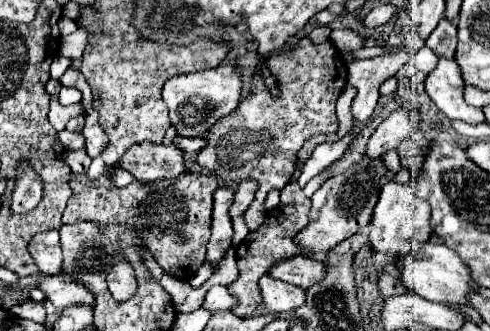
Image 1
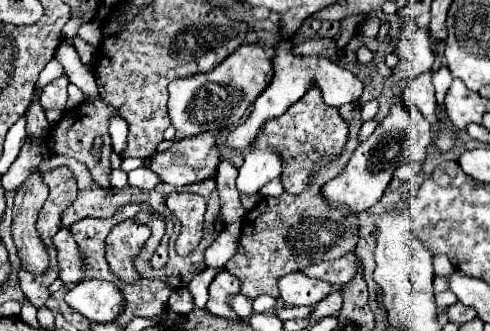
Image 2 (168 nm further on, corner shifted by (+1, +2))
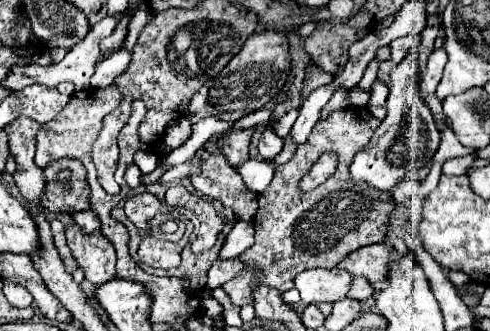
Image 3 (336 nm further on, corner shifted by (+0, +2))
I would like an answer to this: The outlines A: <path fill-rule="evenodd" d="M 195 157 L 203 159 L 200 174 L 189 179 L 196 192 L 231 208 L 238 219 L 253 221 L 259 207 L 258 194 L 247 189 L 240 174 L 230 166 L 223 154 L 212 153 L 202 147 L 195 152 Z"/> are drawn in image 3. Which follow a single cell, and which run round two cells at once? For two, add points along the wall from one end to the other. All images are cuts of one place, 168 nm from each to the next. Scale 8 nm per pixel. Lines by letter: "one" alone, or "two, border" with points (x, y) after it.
A: one

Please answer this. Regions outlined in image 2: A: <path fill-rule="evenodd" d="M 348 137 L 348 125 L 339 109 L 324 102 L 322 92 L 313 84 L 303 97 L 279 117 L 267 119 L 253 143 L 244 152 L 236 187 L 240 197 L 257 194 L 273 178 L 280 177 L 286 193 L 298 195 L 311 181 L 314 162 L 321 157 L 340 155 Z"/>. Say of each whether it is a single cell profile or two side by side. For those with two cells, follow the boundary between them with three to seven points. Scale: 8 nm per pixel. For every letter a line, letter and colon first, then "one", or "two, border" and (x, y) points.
A: two, border (247, 150), (272, 148), (280, 159), (280, 176)

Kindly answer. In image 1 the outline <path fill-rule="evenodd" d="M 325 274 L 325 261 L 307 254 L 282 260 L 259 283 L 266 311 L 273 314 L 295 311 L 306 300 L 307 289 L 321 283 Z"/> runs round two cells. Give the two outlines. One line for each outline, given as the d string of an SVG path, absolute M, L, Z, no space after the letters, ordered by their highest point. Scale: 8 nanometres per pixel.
M307 254L282 260L282 262L273 266L269 272L269 275L273 278L280 279L283 282L289 282L290 284L305 289L314 287L316 283L321 283L325 274L325 261L321 262Z
M270 275L262 276L259 286L266 311L273 314L295 311L307 298L307 289Z

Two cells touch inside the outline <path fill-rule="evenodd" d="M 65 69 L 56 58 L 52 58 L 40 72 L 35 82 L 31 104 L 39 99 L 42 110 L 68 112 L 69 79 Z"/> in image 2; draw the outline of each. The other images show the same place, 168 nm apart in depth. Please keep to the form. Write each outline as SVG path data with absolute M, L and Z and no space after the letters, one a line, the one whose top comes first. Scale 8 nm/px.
M52 58L47 64L45 64L45 68L40 72L37 77L37 82L35 82L34 92L31 98L31 104L39 99L39 95L42 93L43 88L47 86L50 82L52 82L56 78L60 78L61 76L65 76L65 69L61 66L60 62L56 58Z
M61 76L54 79L43 88L39 95L40 106L42 110L58 110L64 114L68 112L68 76Z

